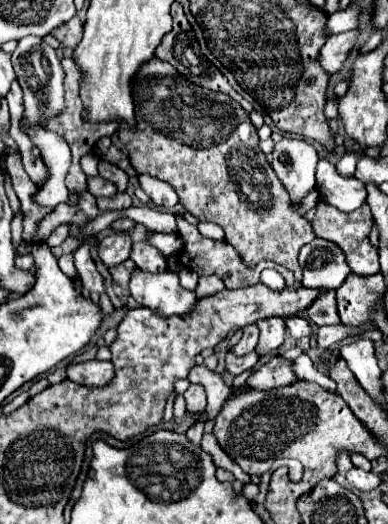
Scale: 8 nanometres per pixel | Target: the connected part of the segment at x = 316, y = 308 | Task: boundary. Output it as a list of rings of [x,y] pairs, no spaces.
[[[326,291],[324,295],[320,295],[320,299],[310,305],[310,309],[306,311],[308,319],[312,323],[316,323],[318,327],[322,325],[340,325],[340,317],[338,317],[338,309],[336,309],[336,293],[334,291]]]

